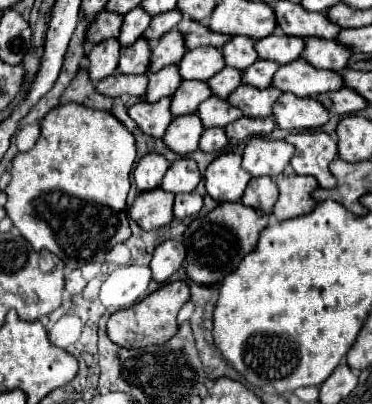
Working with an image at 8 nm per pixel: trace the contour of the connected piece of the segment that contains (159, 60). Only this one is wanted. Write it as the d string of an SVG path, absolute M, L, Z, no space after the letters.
M175 29L165 33L161 39L151 43L149 71L159 71L159 69L163 69L167 65L175 65L177 61L181 61L185 51L187 49L185 49L185 45L181 41L181 33L177 33Z

